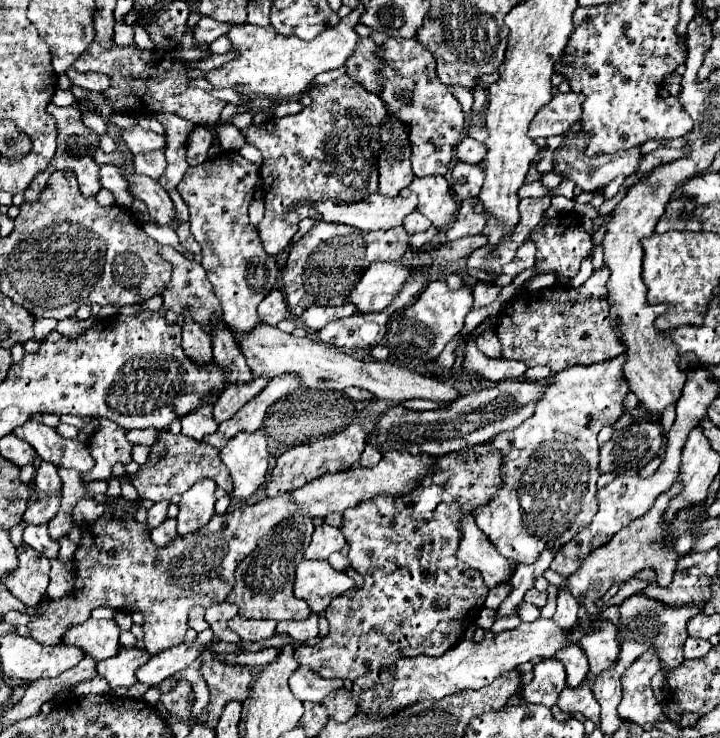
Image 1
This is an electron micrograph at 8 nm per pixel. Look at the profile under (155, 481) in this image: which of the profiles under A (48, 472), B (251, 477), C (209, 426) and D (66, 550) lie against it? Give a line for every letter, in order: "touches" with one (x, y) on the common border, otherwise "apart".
A: apart
B: touches (228, 469)
C: touches (190, 437)
D: apart

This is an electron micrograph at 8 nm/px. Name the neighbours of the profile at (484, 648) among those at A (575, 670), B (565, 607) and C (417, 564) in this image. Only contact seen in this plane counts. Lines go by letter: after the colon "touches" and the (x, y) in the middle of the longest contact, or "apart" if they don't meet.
A: touches (564, 647)
B: touches (561, 628)
C: touches (409, 657)

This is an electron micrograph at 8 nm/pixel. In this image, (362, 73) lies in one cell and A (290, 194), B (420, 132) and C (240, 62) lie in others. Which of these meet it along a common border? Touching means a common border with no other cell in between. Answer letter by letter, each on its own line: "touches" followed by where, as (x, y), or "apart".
A: touches (361, 84)
B: touches (379, 68)
C: touches (353, 51)

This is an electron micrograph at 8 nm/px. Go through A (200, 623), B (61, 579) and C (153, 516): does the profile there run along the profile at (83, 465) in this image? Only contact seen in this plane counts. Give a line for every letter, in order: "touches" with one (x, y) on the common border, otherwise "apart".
A: apart
B: apart
C: apart

